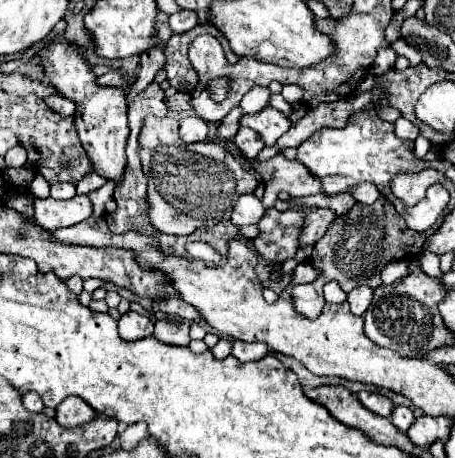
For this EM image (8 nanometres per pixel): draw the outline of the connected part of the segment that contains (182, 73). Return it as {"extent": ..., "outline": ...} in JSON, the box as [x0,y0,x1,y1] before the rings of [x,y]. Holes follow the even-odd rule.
{"extent":[165,23,239,93],"outline":[[[201,23],[197,27],[193,27],[191,31],[187,33],[181,33],[181,35],[173,35],[169,39],[169,43],[165,45],[165,73],[167,73],[167,81],[171,87],[179,89],[179,91],[187,91],[191,93],[197,85],[197,73],[193,69],[193,65],[189,63],[187,59],[187,49],[189,49],[189,43],[203,35],[203,33],[209,33],[209,35],[215,35],[221,43],[223,43],[223,49],[225,49],[225,57],[229,63],[237,63],[239,57],[231,51],[231,47],[227,45],[227,39],[223,37],[223,33],[219,33],[219,29],[215,29],[211,23]],[[187,87],[187,89],[183,89]]]}

